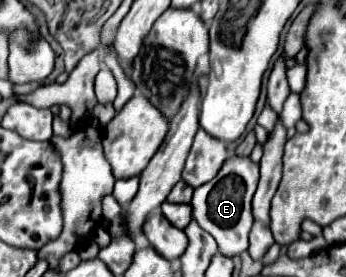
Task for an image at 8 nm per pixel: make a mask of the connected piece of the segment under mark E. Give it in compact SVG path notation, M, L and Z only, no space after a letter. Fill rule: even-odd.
M233 154L227 158L227 164L217 172L213 180L195 188L193 192L193 218L199 222L203 230L207 230L219 244L221 254L237 256L247 250L247 236L253 224L251 214L251 198L255 194L255 186L259 182L259 166L249 156Z

